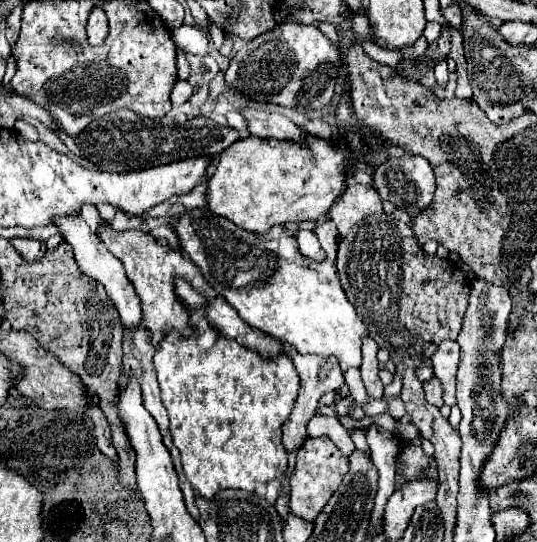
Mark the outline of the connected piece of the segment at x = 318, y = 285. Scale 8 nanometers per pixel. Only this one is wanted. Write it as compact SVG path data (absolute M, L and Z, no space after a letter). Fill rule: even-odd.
M207 207L187 209L179 217L171 219L171 229L175 231L181 251L201 269L209 285L227 299L231 307L237 309L241 319L253 329L259 329L275 339L291 343L299 353L313 353L321 357L335 355L341 363L341 369L361 365L361 339L369 333L365 323L357 317L355 307L347 301L345 291L339 285L339 275L335 271L335 255L331 253L323 263L311 261L301 255L297 239L287 235L283 225L271 227L265 235L253 235L245 229L239 229L229 219L213 215ZM241 289L245 289L247 299L241 299Z

